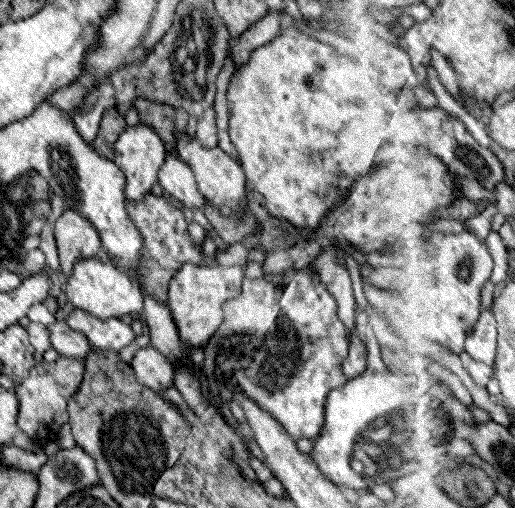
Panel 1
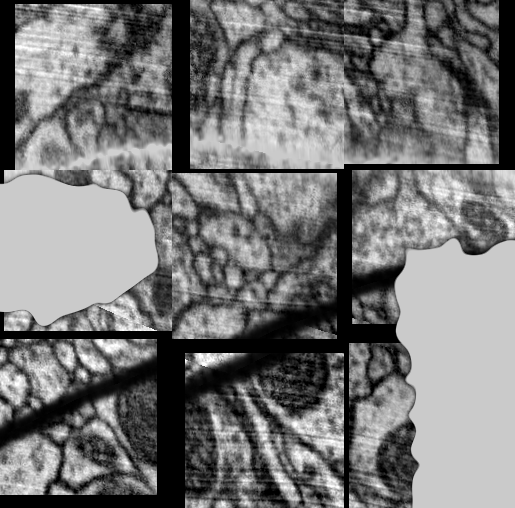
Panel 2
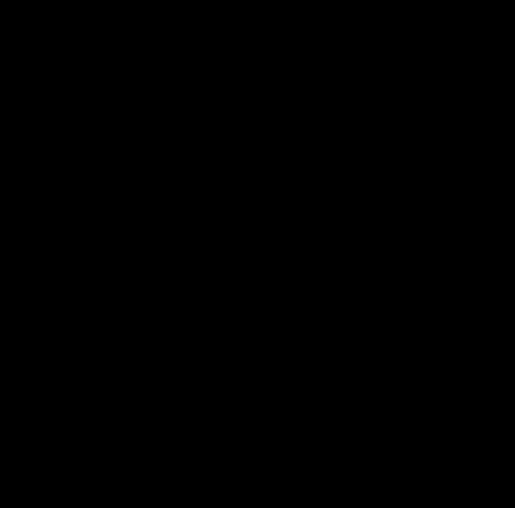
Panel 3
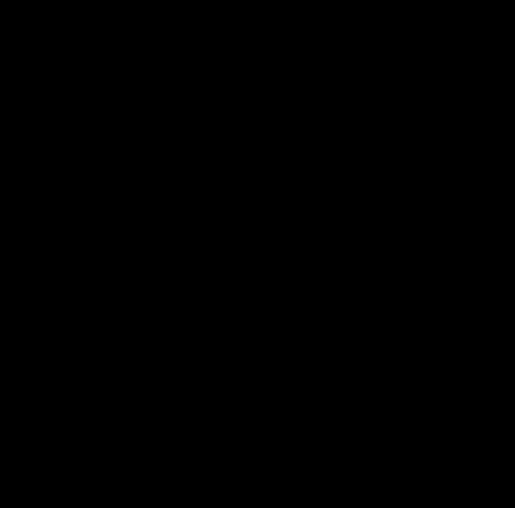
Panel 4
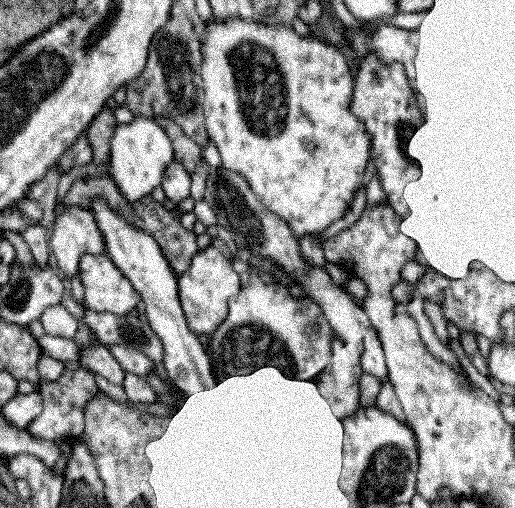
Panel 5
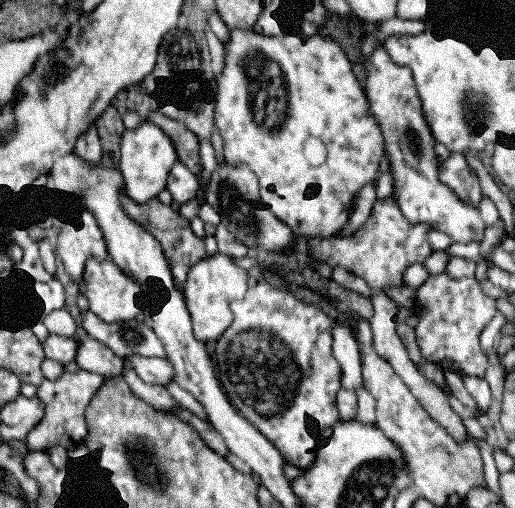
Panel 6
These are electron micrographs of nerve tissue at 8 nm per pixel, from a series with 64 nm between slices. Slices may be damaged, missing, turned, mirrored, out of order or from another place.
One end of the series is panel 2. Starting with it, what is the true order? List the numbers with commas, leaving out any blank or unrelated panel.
2, 1, 6, 5

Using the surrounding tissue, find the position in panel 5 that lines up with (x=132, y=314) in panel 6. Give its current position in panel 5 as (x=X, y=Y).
(x=126, y=311)

